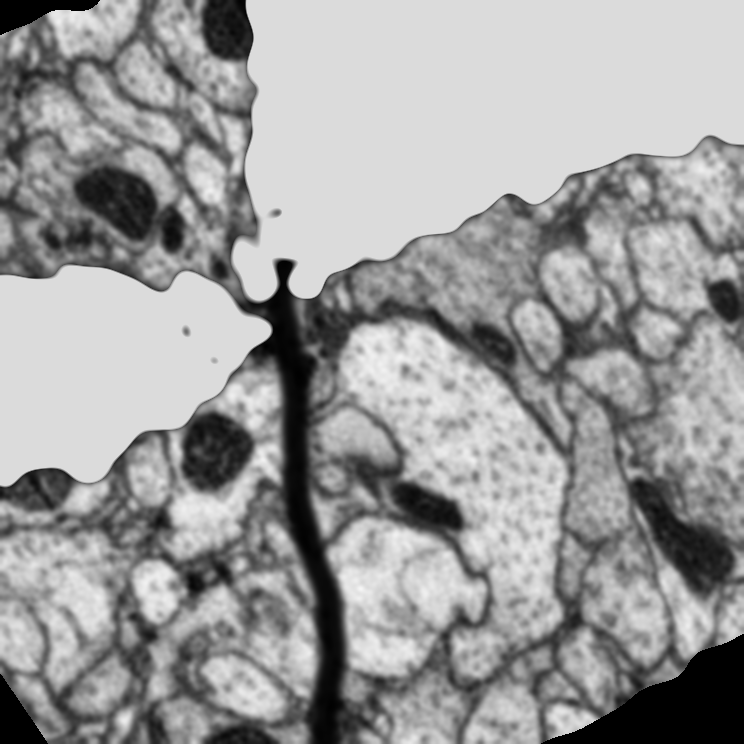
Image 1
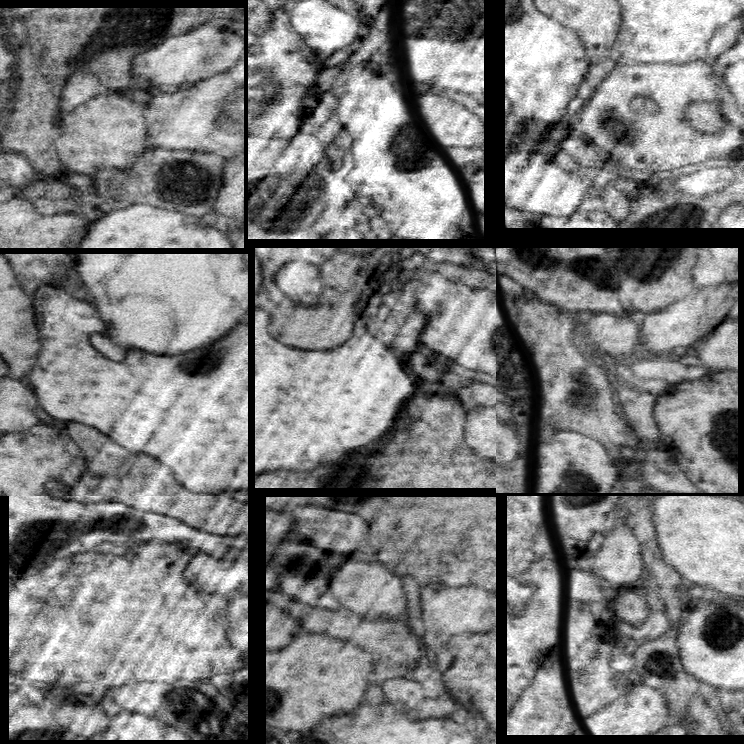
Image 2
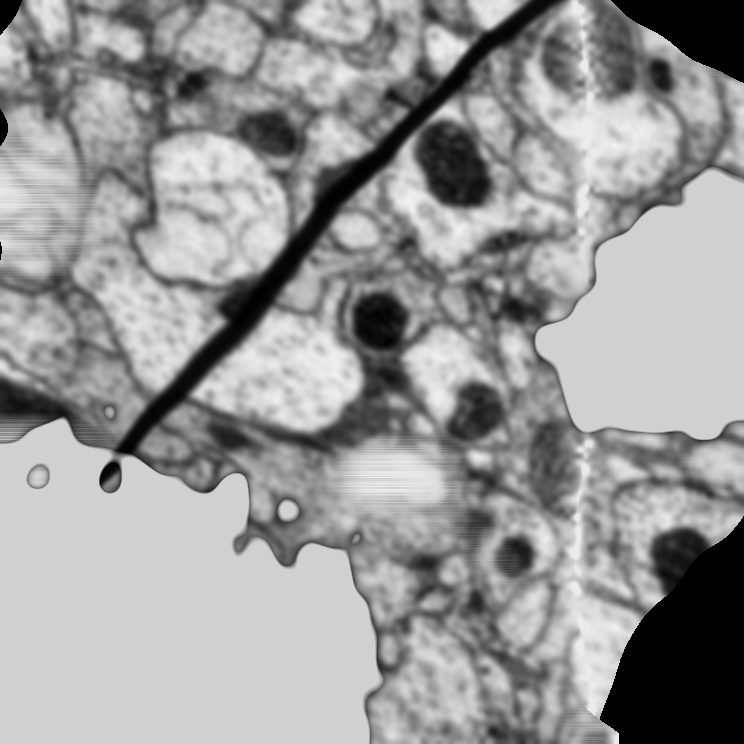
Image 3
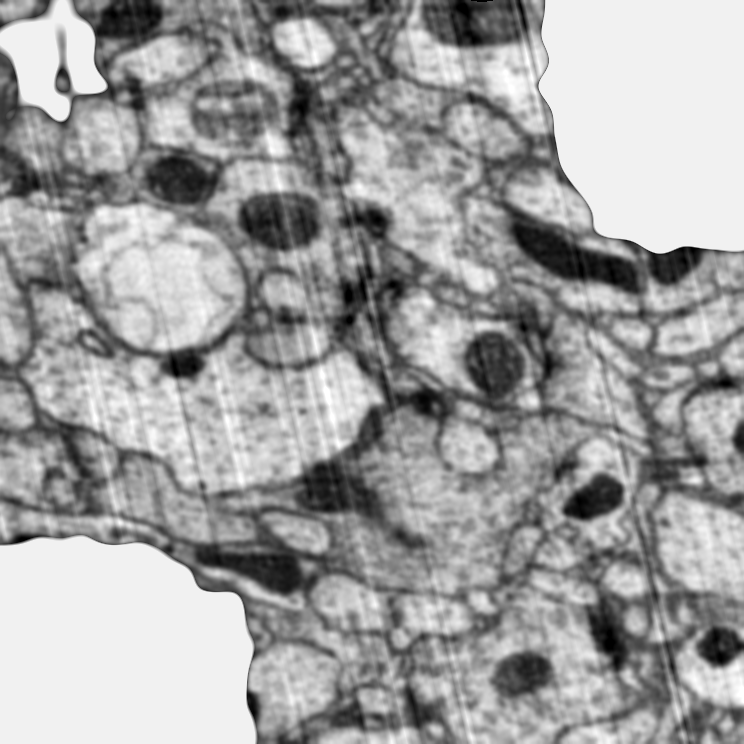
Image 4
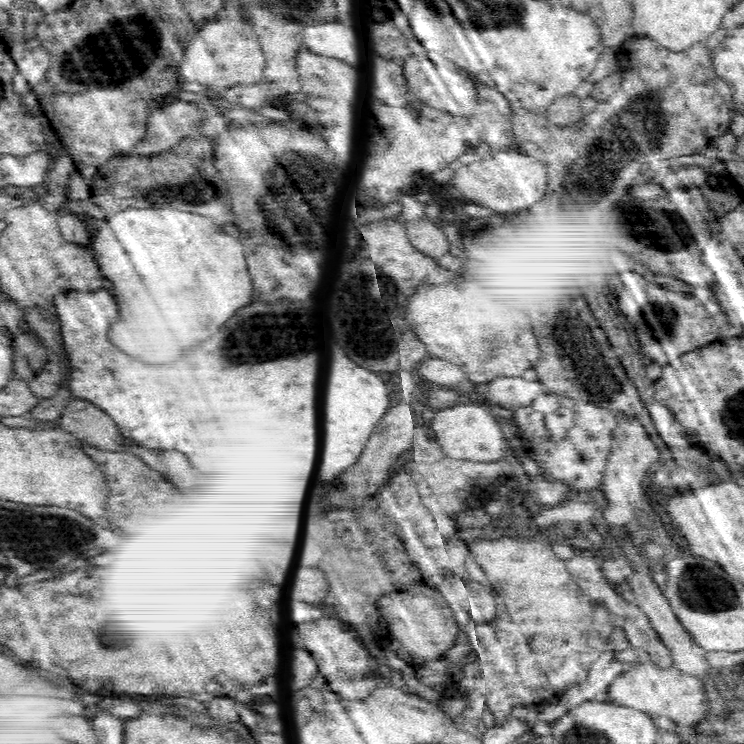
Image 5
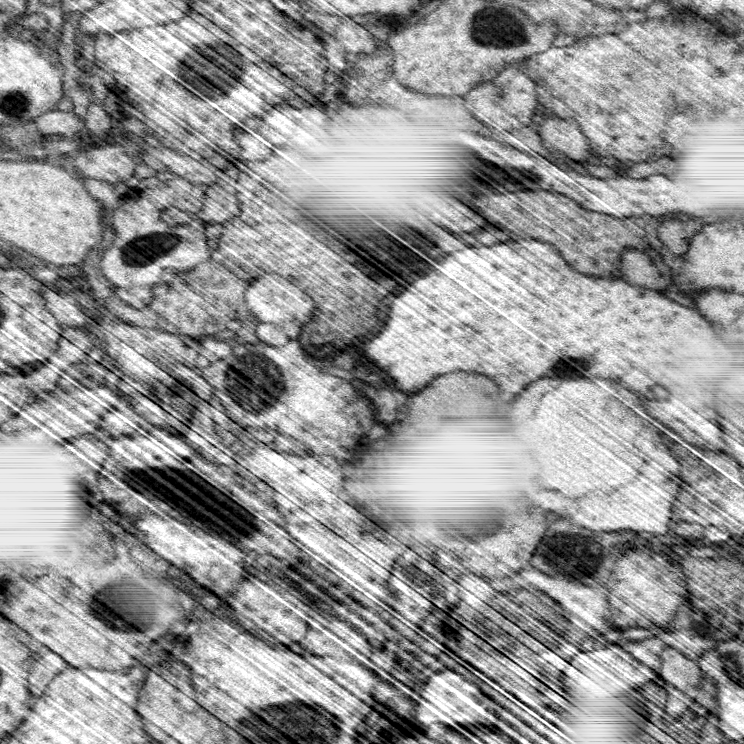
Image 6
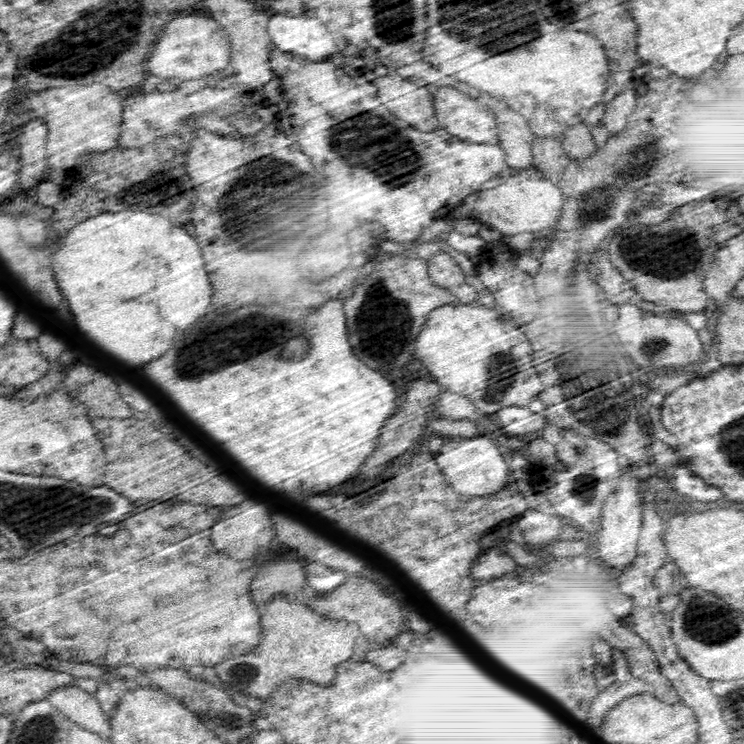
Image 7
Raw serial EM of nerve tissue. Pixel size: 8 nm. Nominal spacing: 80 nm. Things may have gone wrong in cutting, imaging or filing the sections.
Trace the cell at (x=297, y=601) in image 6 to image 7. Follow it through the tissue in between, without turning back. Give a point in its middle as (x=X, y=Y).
(x=467, y=119)

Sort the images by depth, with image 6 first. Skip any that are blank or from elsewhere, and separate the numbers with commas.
6, 4, 2, 1, 3, 7, 5

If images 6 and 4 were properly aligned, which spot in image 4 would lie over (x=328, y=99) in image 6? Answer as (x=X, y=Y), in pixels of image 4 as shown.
(x=406, y=646)

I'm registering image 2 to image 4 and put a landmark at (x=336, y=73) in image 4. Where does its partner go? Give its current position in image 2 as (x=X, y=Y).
(x=354, y=56)

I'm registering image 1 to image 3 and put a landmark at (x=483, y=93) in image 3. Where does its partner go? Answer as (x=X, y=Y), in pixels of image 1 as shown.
(x=136, y=500)

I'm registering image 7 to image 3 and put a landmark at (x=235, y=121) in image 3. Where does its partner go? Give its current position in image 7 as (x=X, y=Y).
(x=123, y=197)

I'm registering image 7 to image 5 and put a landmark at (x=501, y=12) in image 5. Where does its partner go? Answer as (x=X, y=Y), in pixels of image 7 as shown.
(x=522, y=34)

